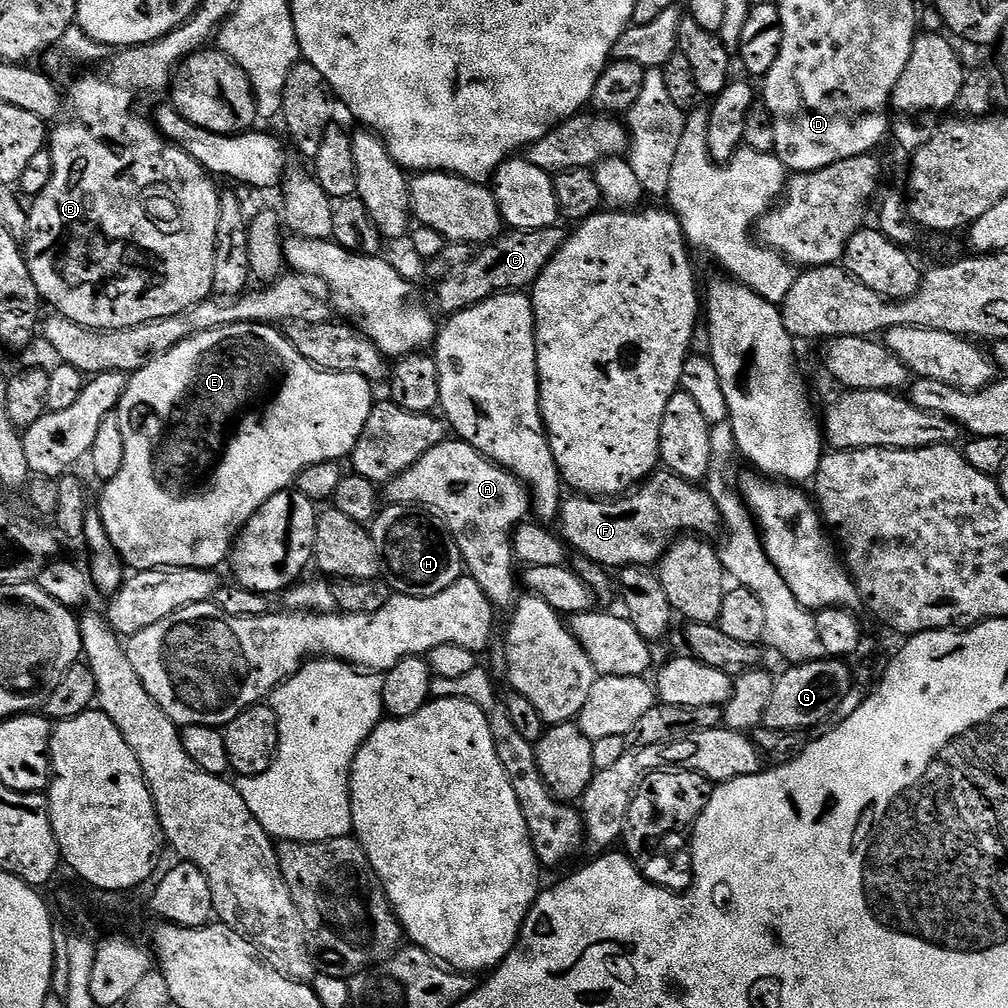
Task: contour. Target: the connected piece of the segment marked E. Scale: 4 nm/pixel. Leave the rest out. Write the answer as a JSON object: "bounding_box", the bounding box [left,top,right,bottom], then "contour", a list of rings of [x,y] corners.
{"bounding_box":[98,324,374,569],"contour":[[[227,324],[224,328],[215,328],[183,340],[174,346],[162,358],[154,358],[150,366],[142,366],[142,370],[128,376],[128,385],[120,399],[120,407],[116,409],[118,422],[122,425],[122,443],[126,446],[126,454],[122,457],[122,470],[114,474],[112,480],[103,485],[104,493],[100,496],[98,509],[106,533],[110,541],[123,557],[129,569],[142,568],[211,568],[219,569],[220,563],[229,559],[236,537],[243,530],[244,524],[250,522],[254,513],[274,500],[279,492],[291,489],[295,485],[298,474],[318,462],[334,460],[337,462],[351,457],[354,446],[366,426],[366,418],[370,418],[374,397],[372,397],[373,381],[362,374],[350,372],[328,372],[316,368],[295,349],[284,336],[279,327],[270,324]]]}

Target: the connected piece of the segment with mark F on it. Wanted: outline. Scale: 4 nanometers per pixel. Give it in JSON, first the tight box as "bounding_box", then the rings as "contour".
{"bounding_box":[558,470,721,570],"contour":[[[657,470],[644,481],[633,487],[627,494],[615,498],[597,498],[583,494],[572,494],[561,503],[558,517],[559,535],[574,553],[585,560],[593,560],[595,564],[604,565],[608,570],[621,570],[632,565],[659,565],[665,552],[672,547],[677,538],[685,534],[695,534],[700,538],[712,538],[715,532],[721,531],[720,515],[714,498],[703,487],[693,481],[684,480],[678,474],[667,470]]]}

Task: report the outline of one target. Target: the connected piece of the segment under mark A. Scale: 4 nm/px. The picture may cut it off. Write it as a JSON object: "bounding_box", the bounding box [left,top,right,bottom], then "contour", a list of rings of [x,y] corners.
{"bounding_box":[382,438,530,609],"contour":[[[459,438],[444,440],[434,450],[422,454],[410,470],[398,474],[398,478],[389,480],[383,485],[382,496],[388,504],[406,504],[431,510],[450,530],[450,534],[458,542],[458,550],[464,559],[467,575],[478,586],[486,598],[490,598],[493,608],[511,609],[518,599],[518,561],[513,544],[516,528],[525,523],[530,516],[530,492],[513,472],[507,472],[503,466],[487,460],[474,446]]]}

